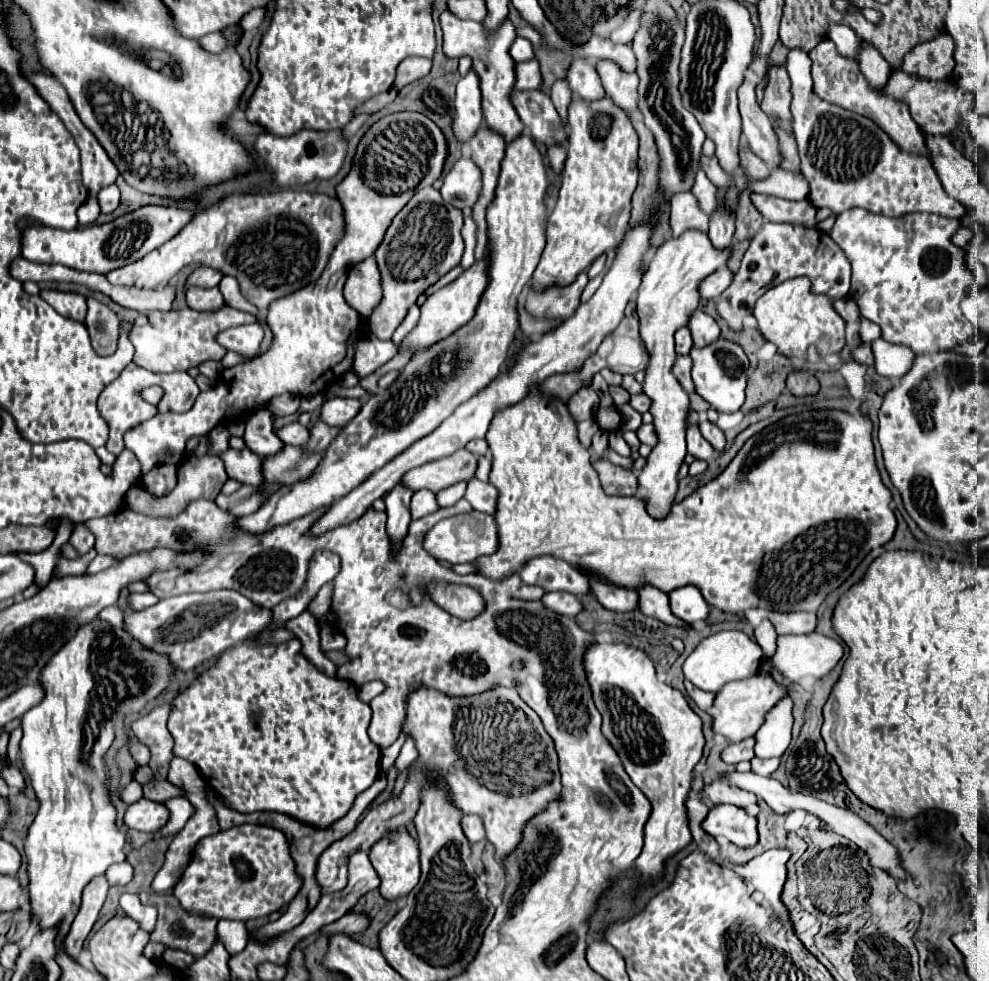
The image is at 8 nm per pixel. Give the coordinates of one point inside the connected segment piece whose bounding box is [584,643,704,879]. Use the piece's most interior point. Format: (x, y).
(659, 738)

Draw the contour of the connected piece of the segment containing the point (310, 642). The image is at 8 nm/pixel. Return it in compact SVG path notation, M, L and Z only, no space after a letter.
M306 611L306 613L298 615L296 619L290 619L286 623L286 629L296 633L296 637L302 641L302 647L306 649L306 659L310 663L314 663L316 669L320 669L322 673L332 675L332 677L336 675L336 665L330 659L326 659L326 655L320 649L320 635L318 635L320 627L312 613Z

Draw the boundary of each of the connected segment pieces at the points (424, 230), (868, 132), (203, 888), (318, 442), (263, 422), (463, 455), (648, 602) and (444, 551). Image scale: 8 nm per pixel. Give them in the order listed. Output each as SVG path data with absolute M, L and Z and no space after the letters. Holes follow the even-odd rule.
M434 187L418 189L414 197L402 207L402 211L392 219L382 243L374 251L382 277L382 301L370 315L370 327L378 339L390 339L416 299L460 263L464 251L460 229L462 211L450 203L444 203Z
M792 49L788 53L792 133L800 153L800 171L810 185L808 199L816 209L828 207L836 215L852 207L894 217L922 211L950 219L964 215L966 209L944 191L928 157L902 151L872 119L822 101L812 91L810 67L806 51Z
M238 825L228 831L220 831L212 837L204 837L186 867L180 883L174 887L174 895L180 899L186 911L196 911L204 915L212 915L216 919L256 919L278 911L280 907L288 905L296 891L300 889L300 877L294 871L294 861L288 851L288 841L284 833L274 827L260 827L260 825Z
M320 419L312 421L308 451L324 451L336 439L338 433L340 433L340 427L330 427Z
M260 409L246 423L246 431L244 431L242 439L244 439L246 447L252 453L256 453L258 457L268 457L282 449L282 441L270 429L270 411L268 409Z
M460 449L452 455L446 455L442 459L424 463L412 471L408 471L402 477L402 483L412 487L412 491L418 489L430 489L440 491L450 485L456 485L460 481L468 483L474 479L478 467L478 457L466 449Z
M642 585L636 589L638 593L638 609L654 619L660 619L666 625L678 625L678 627L688 627L682 619L674 617L668 605L668 595L662 593L660 589L652 585Z
M462 513L438 521L424 539L424 549L440 561L450 565L456 563L474 563L478 557L488 557L498 551L498 527L496 519L486 513ZM478 519L478 521L476 521Z

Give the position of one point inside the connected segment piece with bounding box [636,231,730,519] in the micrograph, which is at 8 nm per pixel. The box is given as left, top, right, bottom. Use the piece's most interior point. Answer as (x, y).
(667, 296)

